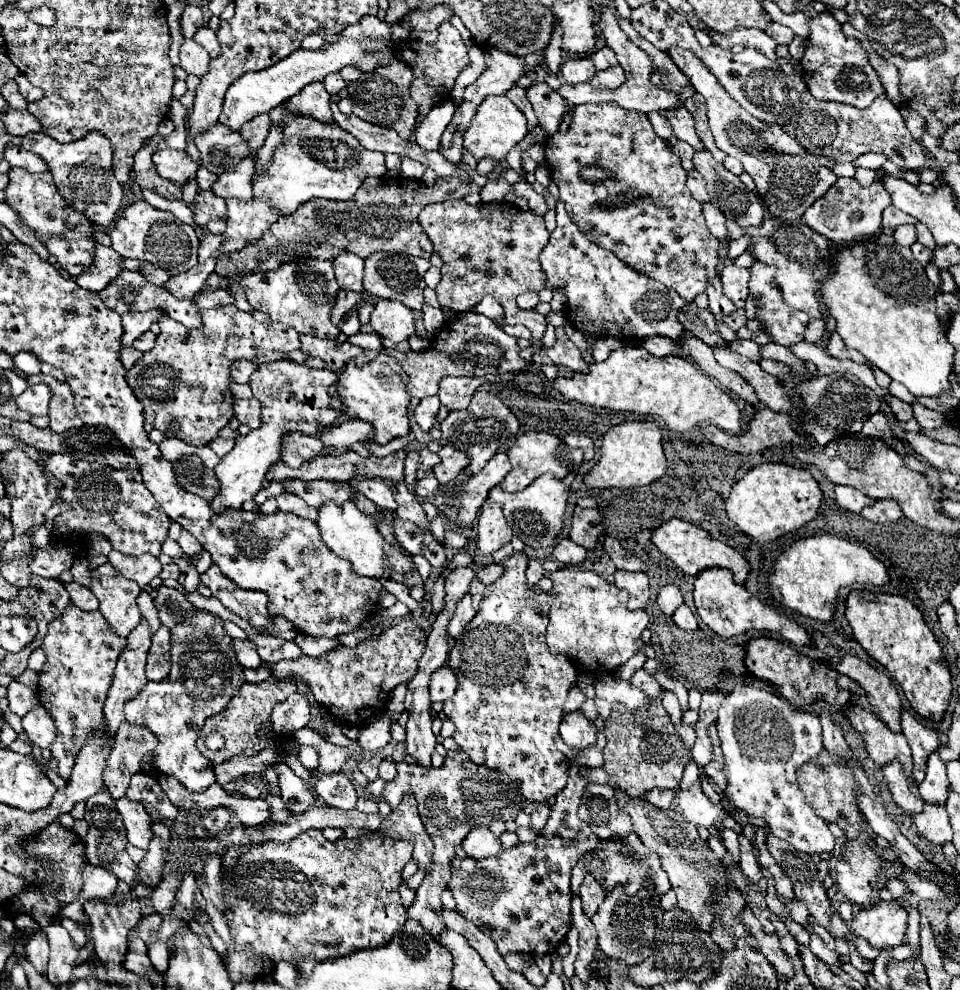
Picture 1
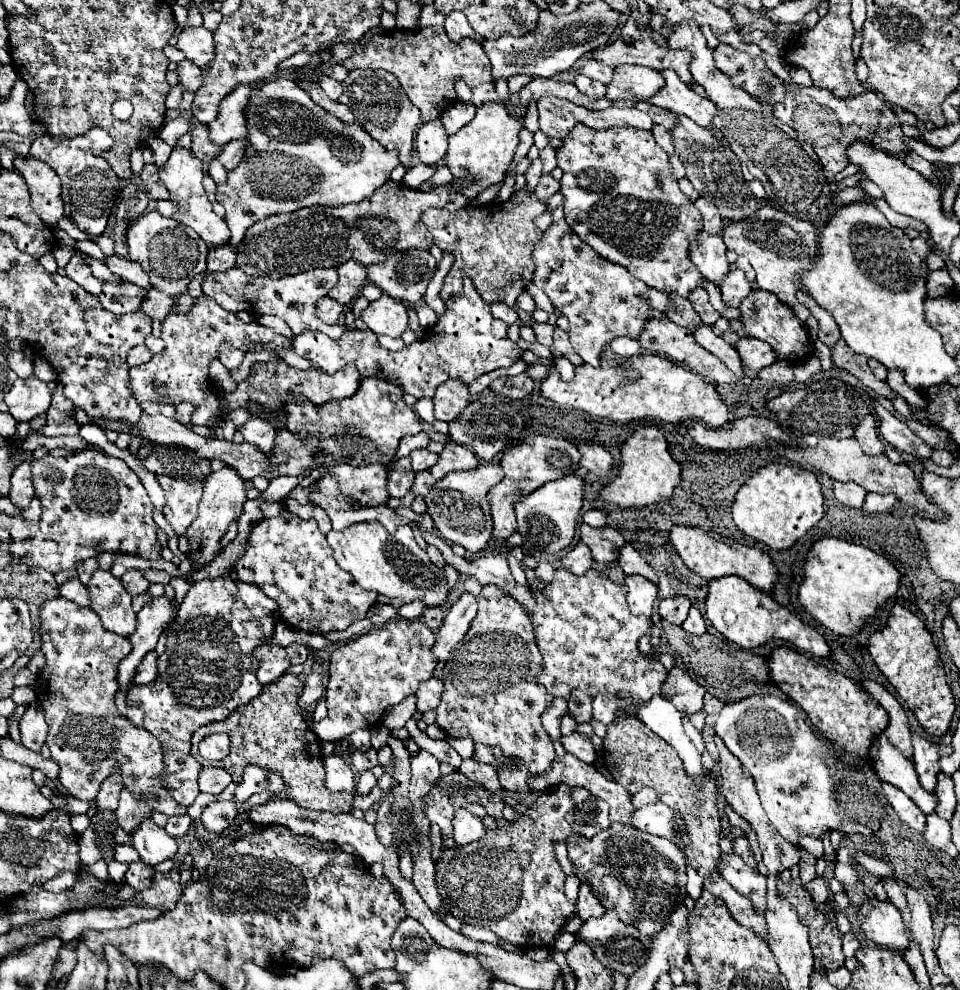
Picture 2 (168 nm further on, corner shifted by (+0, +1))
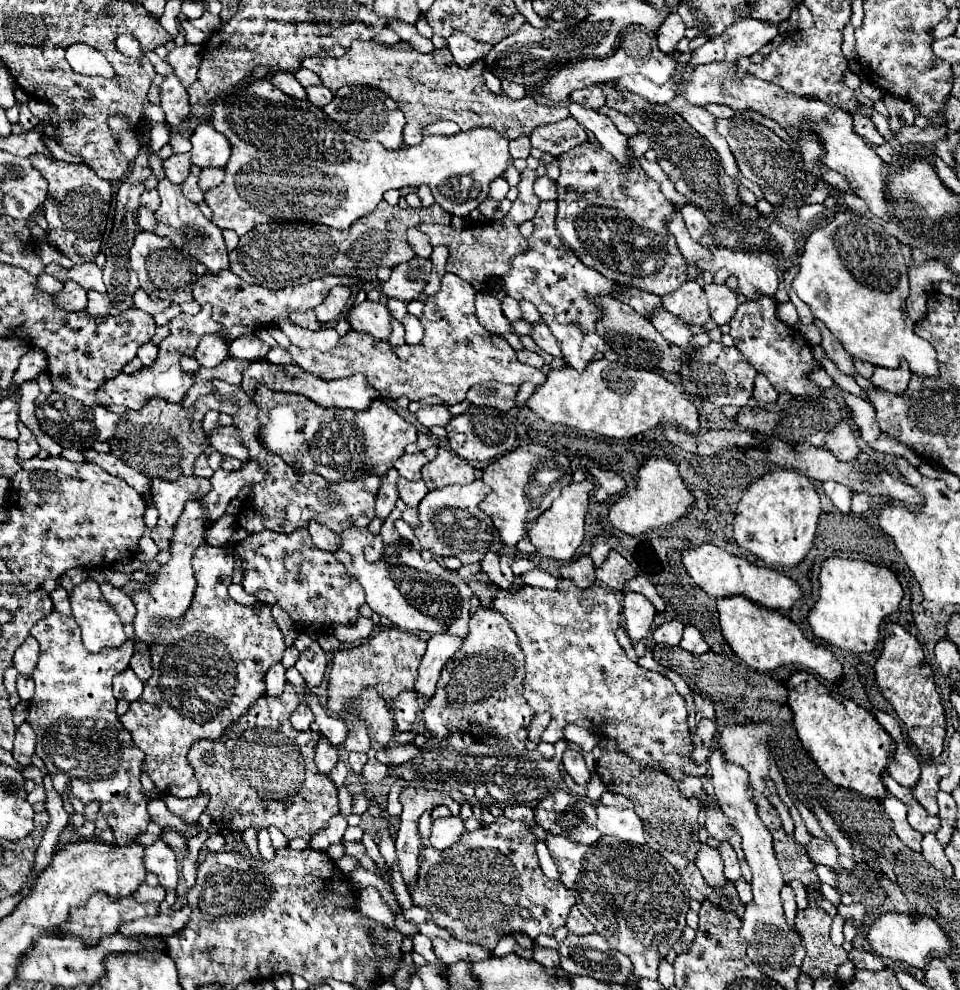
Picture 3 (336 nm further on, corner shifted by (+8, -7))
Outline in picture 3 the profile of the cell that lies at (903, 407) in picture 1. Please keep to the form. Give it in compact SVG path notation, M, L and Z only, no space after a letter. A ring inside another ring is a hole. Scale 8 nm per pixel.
M814 320L814 324L820 328L820 334L822 334L822 348L826 350L826 354L838 364L838 368L848 374L848 376L854 376L856 370L854 370L854 362L852 362L852 356L844 350L844 346L840 344L840 340L820 322L820 320Z

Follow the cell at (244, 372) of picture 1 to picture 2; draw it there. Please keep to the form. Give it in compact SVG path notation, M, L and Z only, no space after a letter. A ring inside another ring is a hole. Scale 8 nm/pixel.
M220 346L220 362L228 368L228 370L236 370L244 360L244 352L236 350L234 346Z

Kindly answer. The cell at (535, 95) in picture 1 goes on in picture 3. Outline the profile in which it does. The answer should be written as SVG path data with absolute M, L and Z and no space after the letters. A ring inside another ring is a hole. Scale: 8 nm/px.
M566 118L556 124L538 126L530 134L530 140L532 140L532 148L538 148L540 152L548 152L552 156L560 156L570 148L584 144L586 132L576 120Z

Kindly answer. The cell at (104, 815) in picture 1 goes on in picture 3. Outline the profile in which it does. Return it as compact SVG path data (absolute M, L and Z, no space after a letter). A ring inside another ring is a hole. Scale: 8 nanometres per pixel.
M148 872L148 876L146 876L146 880L138 886L138 890L134 892L134 898L136 898L136 902L162 902L164 900L164 896L166 896L166 892L164 892L164 888L158 884L158 878L154 876L154 874L150 874Z

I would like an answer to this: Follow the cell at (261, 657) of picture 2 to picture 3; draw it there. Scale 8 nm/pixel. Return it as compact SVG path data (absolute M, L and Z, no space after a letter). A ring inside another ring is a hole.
M276 664L272 666L272 670L268 670L266 674L266 694L270 696L280 696L282 690L284 690L284 684L286 684L286 668L282 664Z

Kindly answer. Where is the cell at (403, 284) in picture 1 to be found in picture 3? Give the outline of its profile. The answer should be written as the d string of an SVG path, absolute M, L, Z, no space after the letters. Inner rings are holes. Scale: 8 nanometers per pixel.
M412 258L394 268L390 280L380 284L380 292L384 292L384 296L388 296L388 298L412 302L422 294L426 282L428 282L430 270L432 270L430 260Z

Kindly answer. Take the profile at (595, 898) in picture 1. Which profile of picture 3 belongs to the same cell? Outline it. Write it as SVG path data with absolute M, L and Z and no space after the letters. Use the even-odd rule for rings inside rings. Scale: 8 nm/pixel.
M574 906L568 914L568 920L566 920L566 928L570 934L576 934L576 936L586 936L586 934L592 934L594 928L592 924L580 914L580 910Z

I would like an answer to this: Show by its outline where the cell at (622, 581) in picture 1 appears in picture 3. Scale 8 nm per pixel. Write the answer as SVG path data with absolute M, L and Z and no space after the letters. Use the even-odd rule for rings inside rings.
M632 590L624 592L624 618L626 618L626 632L632 640L632 644L640 642L648 636L652 622L656 616L656 608L644 598L642 594L636 594Z

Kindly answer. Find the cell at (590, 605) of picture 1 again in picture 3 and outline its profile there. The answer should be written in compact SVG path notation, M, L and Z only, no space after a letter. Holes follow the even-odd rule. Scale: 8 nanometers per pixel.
M560 578L560 586L554 592L524 586L516 594L512 594L498 588L494 610L498 610L508 620L518 636L518 646L524 652L524 698L534 712L550 712L552 716L552 724L542 734L544 742L554 744L562 740L564 726L576 724L590 730L592 734L612 738L618 744L620 752L628 754L632 760L638 760L640 770L652 768L672 776L674 780L685 778L680 769L678 754L682 746L690 742L690 730L686 724L686 702L666 676L640 668L636 662L626 658L614 634L620 626L622 606L616 594L608 590L608 586L596 582L588 590L580 590L574 582Z

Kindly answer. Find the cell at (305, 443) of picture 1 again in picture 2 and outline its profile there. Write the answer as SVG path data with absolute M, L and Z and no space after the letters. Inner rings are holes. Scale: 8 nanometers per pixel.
M250 418L248 424L244 424L238 430L242 432L242 436L244 436L246 442L258 446L266 454L272 454L278 430L268 420L264 420L264 418Z

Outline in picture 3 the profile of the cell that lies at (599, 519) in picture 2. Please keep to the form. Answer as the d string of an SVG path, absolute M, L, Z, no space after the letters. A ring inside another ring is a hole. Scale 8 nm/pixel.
M592 538L592 552L590 552L590 556L592 556L596 568L600 568L600 566L604 564L608 552L610 552L610 546L606 544L606 540L602 540L602 538Z

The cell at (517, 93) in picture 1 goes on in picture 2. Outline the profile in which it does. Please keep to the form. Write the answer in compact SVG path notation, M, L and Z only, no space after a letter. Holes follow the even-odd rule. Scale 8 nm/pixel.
M512 76L512 78L508 80L510 96L518 96L518 94L520 94L520 90L522 90L530 80L532 80L532 78L528 78L528 76Z

